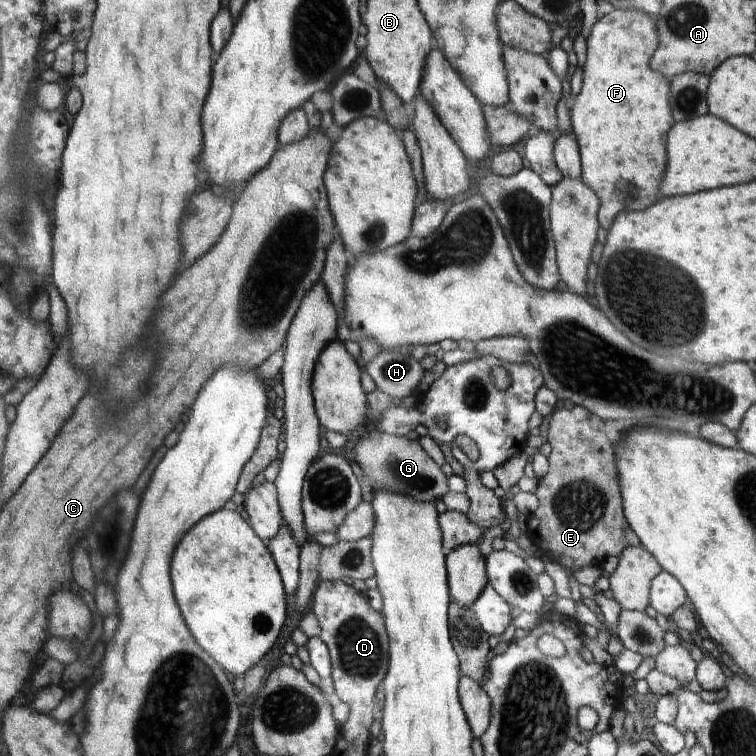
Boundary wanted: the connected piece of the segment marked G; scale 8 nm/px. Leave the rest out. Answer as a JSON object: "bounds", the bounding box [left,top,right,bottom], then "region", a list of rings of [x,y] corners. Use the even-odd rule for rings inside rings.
{"bounds":[354,428,448,503],"region":[[[372,428],[368,436],[355,446],[354,460],[360,466],[364,477],[370,483],[372,492],[404,492],[418,502],[436,503],[448,493],[446,476],[440,466],[420,448],[418,440],[408,440],[406,436],[377,431]]]}

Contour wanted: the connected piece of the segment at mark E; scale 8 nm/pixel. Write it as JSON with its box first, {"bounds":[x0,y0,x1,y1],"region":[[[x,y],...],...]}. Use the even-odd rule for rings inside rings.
{"bounds":[527,405,640,573],"region":[[[578,405],[572,410],[556,410],[546,436],[552,451],[547,457],[548,472],[538,481],[535,492],[536,510],[527,519],[531,542],[570,573],[606,556],[618,558],[627,546],[640,546],[640,539],[624,516],[616,450],[606,436],[604,419]]]}

